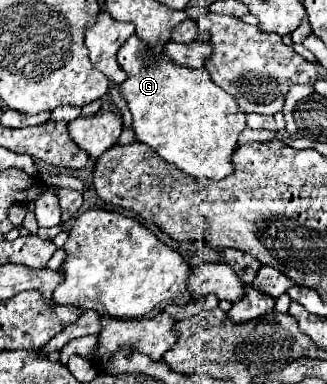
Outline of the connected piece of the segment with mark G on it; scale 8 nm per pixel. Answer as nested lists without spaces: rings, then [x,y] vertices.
[[[131,35],[117,53],[117,63],[127,73],[127,79],[119,85],[119,93],[133,115],[135,139],[153,147],[161,159],[189,175],[209,179],[231,175],[231,155],[239,133],[247,125],[245,113],[233,95],[213,83],[209,71],[179,67],[171,59],[165,59],[163,53],[165,43],[149,47],[137,35]]]

